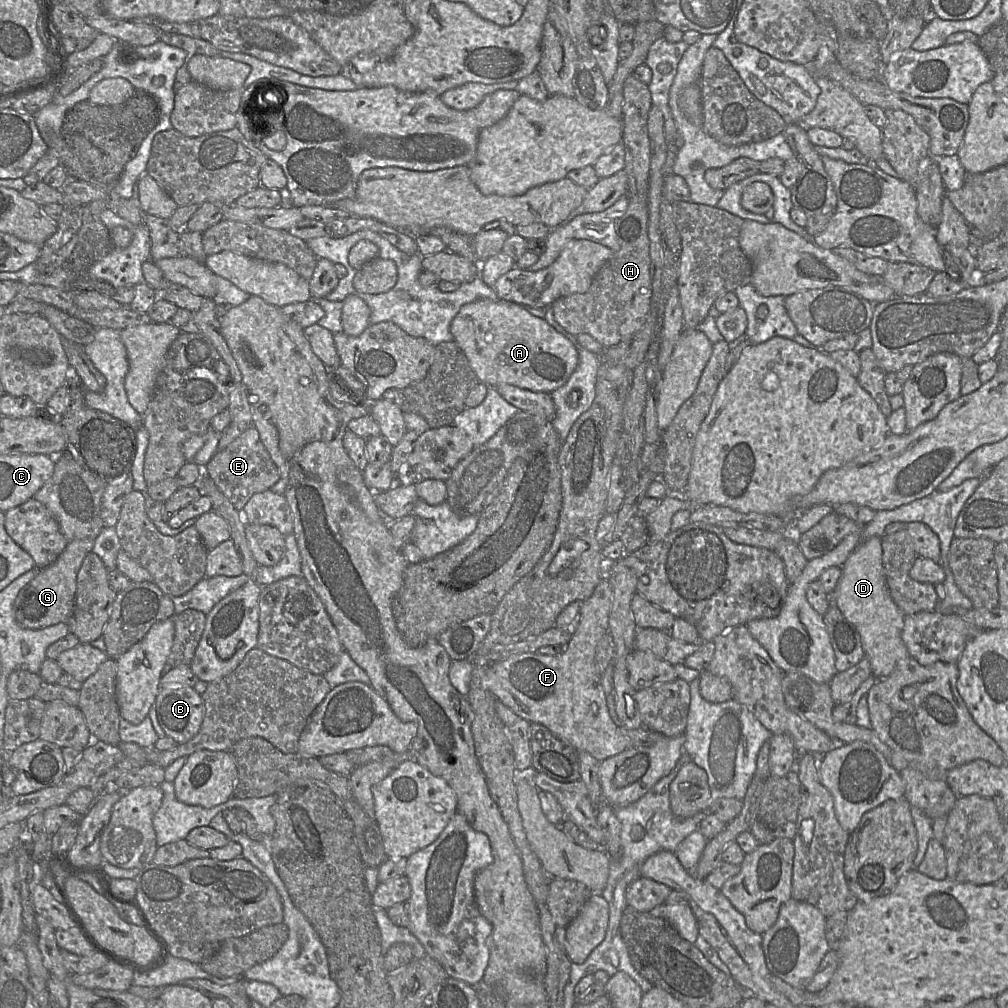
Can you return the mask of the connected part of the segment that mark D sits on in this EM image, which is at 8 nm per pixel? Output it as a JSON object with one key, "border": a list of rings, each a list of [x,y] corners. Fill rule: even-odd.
{"border":[[[873,536],[861,542],[849,555],[832,594],[833,602],[860,634],[865,657],[870,662],[871,676],[878,680],[888,677],[909,654],[901,638],[905,615],[893,601],[886,584],[881,537]]]}

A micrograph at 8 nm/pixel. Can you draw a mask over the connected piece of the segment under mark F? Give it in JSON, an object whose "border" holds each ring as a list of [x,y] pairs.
{"border":[[[605,576],[593,594],[582,601],[573,635],[562,654],[515,654],[491,664],[484,672],[486,688],[514,713],[530,723],[544,725],[561,741],[578,752],[591,754],[600,762],[630,748],[610,717],[602,678],[595,663],[597,644],[609,631],[612,599],[613,589]]]}

